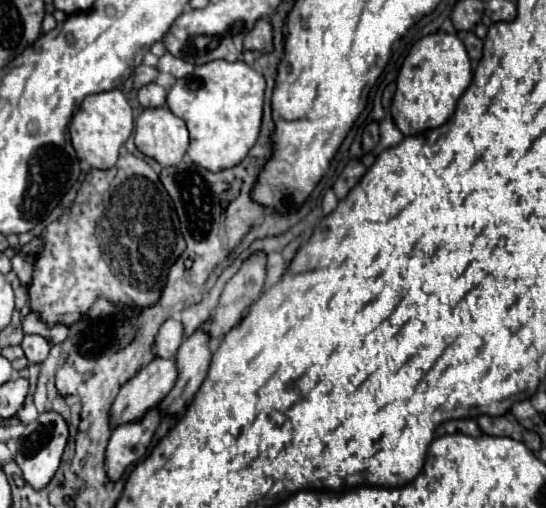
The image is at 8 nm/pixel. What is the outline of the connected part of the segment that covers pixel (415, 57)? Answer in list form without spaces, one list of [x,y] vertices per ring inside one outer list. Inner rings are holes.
[[[431,33],[421,37],[407,53],[397,77],[397,91],[391,103],[395,125],[403,135],[417,135],[427,127],[443,125],[455,111],[459,97],[471,85],[473,69],[467,49],[457,33]]]

